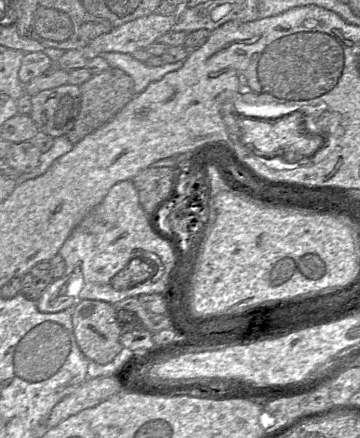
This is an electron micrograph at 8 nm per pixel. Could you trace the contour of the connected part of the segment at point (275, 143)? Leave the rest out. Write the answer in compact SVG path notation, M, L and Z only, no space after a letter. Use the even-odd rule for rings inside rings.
M298 114L273 125L241 118L241 143L250 143L262 151L295 153L302 156L316 152L323 143L323 135L310 132L305 117Z

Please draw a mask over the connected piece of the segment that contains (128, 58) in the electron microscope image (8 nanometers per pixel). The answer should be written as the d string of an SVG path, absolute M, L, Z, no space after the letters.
M104 52L104 58L111 68L118 68L127 73L134 81L134 94L139 94L153 81L162 79L167 73L176 71L184 65L184 60L151 67L136 60L131 54Z

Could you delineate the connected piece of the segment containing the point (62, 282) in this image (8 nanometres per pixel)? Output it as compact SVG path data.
M68 275L54 279L36 301L38 310L43 313L55 313L65 309L71 309L77 303L77 301L79 301L79 293L82 285L82 275L76 276L73 280L70 280Z

